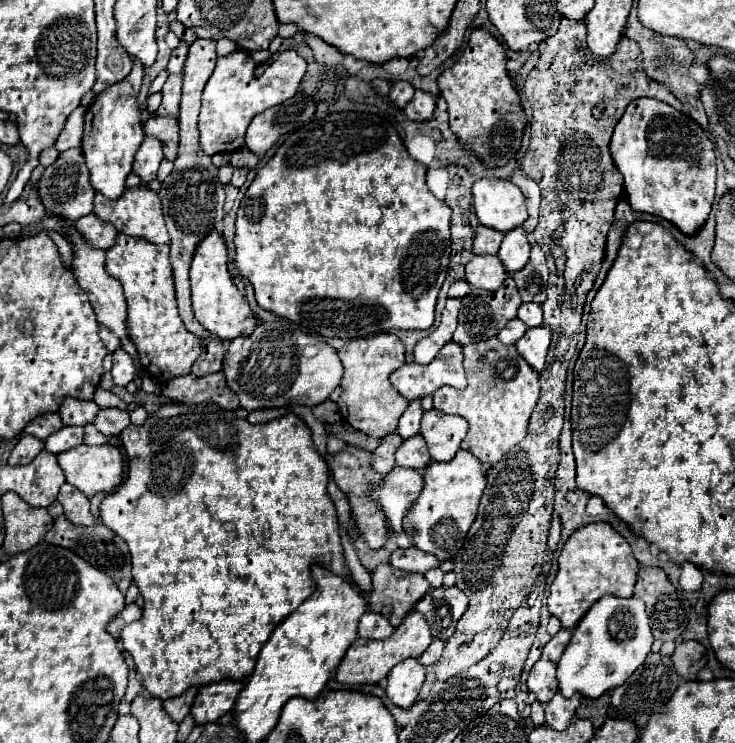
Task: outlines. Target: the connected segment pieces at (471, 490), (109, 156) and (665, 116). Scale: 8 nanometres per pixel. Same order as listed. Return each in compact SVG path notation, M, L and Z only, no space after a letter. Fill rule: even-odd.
M459 451L453 463L433 461L425 469L425 487L417 503L405 515L405 531L417 543L417 549L433 553L439 561L453 559L455 553L463 547L469 527L477 517L479 499L483 495L485 485L485 469L481 461L469 451Z
M135 61L133 71L121 83L107 87L107 91L99 93L93 105L87 109L85 133L83 133L83 155L89 167L89 181L95 191L105 195L107 199L119 199L125 193L125 181L131 173L133 157L139 145L145 139L141 111L137 105L137 95L143 81L143 67Z
M655 99L633 101L615 127L611 155L625 179L625 195L633 211L671 221L685 235L697 235L715 199L715 151L703 129L677 109Z

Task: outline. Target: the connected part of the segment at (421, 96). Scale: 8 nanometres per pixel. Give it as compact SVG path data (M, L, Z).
M415 91L413 101L411 101L409 107L405 107L403 111L405 111L407 119L417 121L417 123L423 123L423 121L429 121L429 119L433 117L435 107L437 107L435 95L425 93L425 91Z

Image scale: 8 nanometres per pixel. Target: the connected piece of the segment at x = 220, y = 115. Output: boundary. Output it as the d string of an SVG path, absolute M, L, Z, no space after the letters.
M235 51L227 57L217 59L217 67L205 85L203 91L203 107L199 115L199 131L201 131L201 147L205 155L215 155L215 153L233 153L243 147L245 141L245 131L251 123L251 119L269 109L275 107L287 99L291 99L299 83L305 75L307 63L301 59L295 51L283 51L271 65L269 73L263 73L263 77L255 77L255 63L249 57L247 51Z

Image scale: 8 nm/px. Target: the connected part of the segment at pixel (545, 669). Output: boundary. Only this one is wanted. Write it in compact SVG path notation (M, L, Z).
M539 659L533 667L533 671L529 673L527 687L529 687L529 691L533 691L537 695L539 703L549 703L551 697L559 691L555 663L549 659Z

